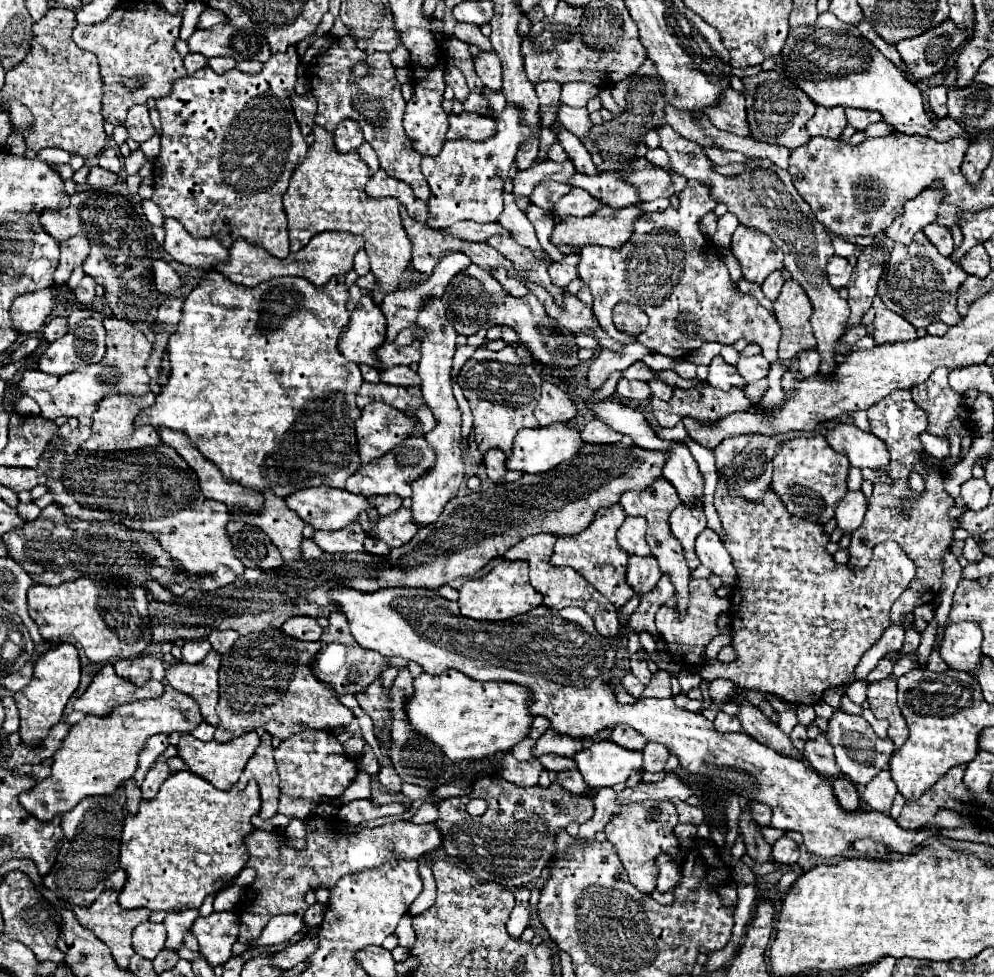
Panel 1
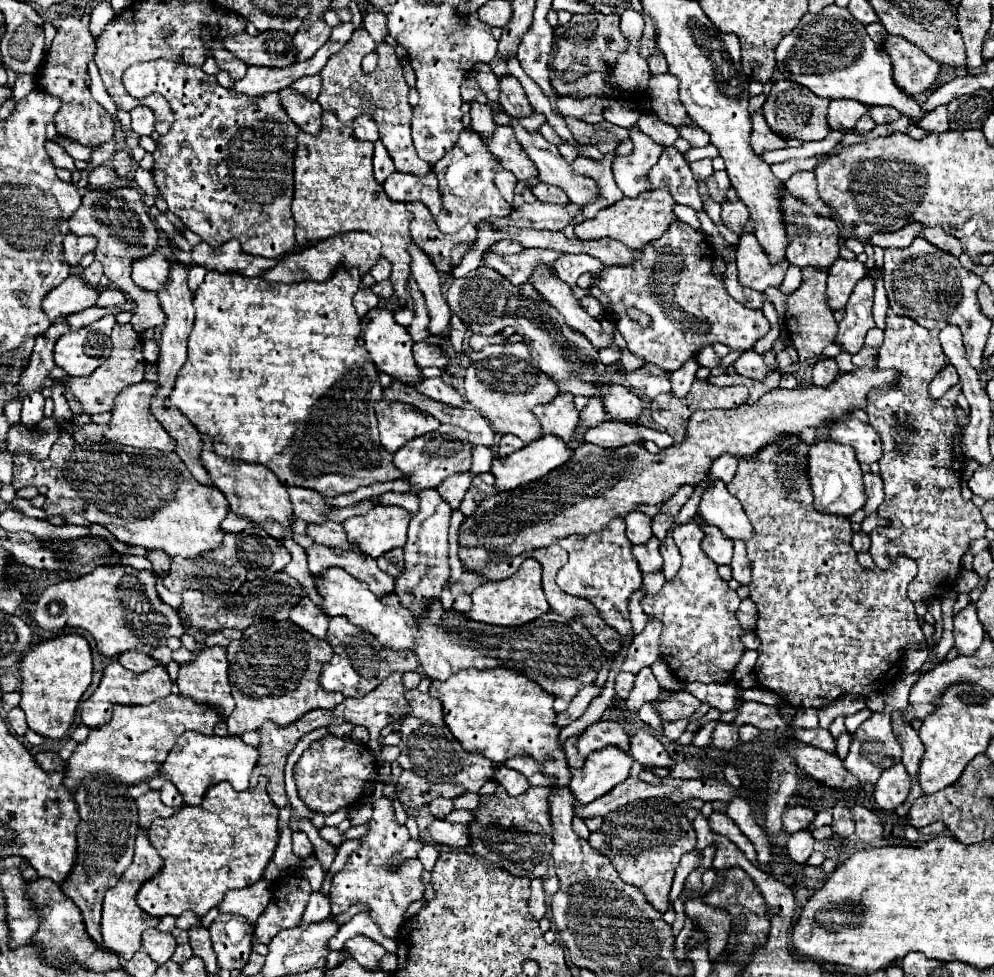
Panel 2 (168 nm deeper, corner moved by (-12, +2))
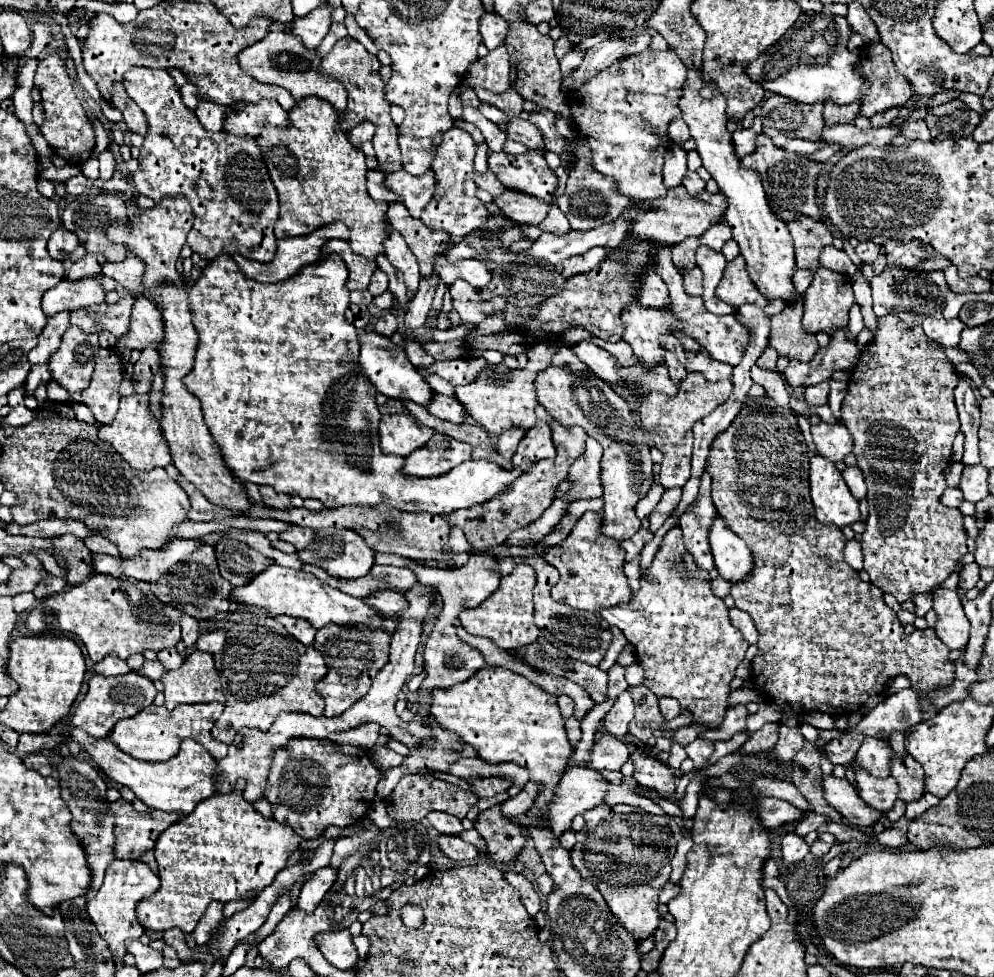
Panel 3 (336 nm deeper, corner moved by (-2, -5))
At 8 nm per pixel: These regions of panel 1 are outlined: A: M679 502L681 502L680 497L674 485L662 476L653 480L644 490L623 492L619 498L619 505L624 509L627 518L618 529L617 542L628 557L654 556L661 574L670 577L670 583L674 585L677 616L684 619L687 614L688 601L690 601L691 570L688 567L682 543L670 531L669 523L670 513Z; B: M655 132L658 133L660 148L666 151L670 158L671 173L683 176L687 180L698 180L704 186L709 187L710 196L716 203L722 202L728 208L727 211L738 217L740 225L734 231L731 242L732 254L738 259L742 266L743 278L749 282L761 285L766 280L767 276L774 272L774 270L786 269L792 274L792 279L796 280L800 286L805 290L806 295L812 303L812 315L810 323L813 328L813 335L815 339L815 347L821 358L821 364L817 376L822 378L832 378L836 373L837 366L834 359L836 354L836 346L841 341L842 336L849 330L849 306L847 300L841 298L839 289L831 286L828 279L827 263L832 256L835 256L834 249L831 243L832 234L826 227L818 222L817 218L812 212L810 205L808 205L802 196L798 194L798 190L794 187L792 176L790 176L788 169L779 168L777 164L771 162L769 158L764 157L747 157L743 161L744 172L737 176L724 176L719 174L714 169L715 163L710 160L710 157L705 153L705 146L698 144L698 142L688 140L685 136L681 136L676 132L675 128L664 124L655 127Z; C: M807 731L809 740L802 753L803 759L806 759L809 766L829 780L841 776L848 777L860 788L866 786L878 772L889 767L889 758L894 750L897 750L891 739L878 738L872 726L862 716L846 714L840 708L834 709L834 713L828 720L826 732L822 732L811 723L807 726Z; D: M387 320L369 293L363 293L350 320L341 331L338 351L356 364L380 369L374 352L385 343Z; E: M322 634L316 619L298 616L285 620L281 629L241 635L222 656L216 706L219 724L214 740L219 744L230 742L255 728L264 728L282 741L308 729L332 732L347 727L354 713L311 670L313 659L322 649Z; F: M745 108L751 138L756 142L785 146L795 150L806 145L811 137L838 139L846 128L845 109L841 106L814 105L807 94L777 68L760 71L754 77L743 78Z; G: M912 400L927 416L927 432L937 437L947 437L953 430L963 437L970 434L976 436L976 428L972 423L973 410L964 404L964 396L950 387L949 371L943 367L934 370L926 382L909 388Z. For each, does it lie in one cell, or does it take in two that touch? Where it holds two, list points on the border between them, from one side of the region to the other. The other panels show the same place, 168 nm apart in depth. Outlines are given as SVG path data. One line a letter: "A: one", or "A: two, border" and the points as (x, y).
A: two, border (627, 516), (642, 516), (646, 520), (645, 539), (652, 554)
B: two, border (740, 225), (756, 227), (763, 231), (781, 251), (784, 268)
C: two, border (809, 739), (818, 735), (826, 739), (832, 746), (834, 761), (842, 775)
D: one
E: two, border (281, 628), (283, 633), (295, 639), (320, 641)
F: two, border (816, 105), (814, 112), (805, 124), (805, 130), (810, 137)
G: one

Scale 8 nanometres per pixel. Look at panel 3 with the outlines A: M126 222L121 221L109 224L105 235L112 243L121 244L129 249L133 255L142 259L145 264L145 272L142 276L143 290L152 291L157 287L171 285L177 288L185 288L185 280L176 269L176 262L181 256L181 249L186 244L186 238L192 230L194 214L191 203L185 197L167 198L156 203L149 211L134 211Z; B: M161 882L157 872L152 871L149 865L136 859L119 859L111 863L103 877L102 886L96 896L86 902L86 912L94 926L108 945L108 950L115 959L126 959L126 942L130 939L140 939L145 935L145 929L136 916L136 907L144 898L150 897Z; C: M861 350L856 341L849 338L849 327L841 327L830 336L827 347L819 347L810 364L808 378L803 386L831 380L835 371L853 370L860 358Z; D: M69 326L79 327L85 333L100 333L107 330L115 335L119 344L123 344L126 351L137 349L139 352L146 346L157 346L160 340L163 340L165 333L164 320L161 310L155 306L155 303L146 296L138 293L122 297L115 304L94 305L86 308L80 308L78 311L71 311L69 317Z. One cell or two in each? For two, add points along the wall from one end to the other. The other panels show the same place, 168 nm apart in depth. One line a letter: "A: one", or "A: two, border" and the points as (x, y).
A: one
B: one
C: one
D: two, border (135, 295), (130, 309), (127, 331), (118, 340)

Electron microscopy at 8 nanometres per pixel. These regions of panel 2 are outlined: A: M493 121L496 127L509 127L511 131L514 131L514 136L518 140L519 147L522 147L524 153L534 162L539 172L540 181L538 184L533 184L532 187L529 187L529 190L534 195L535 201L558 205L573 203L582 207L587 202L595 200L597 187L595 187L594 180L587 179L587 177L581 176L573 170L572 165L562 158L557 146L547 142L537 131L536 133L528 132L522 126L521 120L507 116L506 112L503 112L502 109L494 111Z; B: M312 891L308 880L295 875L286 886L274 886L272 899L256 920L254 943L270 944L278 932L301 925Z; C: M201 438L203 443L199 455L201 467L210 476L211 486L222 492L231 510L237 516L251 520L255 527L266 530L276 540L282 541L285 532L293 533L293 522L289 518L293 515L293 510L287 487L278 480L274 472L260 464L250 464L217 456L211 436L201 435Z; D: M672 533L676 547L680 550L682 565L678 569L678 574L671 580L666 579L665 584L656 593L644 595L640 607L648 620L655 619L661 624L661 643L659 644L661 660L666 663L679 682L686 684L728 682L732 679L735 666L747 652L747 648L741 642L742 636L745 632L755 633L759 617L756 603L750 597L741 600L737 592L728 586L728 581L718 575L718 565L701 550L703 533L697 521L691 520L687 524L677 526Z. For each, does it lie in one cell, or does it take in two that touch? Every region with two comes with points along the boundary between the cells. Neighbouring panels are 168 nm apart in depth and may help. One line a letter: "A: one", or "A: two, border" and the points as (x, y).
A: two, border (540, 181), (557, 185), (567, 195), (570, 202)
B: one
C: one
D: two, border (741, 600), (735, 615), (745, 631)

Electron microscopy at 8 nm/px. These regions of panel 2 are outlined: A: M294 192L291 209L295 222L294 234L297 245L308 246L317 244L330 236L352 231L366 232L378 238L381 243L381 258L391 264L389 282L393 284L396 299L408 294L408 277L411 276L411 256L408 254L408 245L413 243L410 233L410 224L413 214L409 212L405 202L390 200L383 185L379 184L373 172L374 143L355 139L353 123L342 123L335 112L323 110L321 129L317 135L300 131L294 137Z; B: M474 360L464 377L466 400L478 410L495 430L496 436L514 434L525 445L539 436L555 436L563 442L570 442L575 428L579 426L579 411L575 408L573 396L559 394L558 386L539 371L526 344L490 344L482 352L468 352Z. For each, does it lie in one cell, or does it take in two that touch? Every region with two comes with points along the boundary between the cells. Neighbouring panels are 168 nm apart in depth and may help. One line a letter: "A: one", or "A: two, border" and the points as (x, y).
A: one
B: two, border (558, 395), (547, 403), (539, 404), (531, 411), (538, 420), (538, 433), (540, 435)

